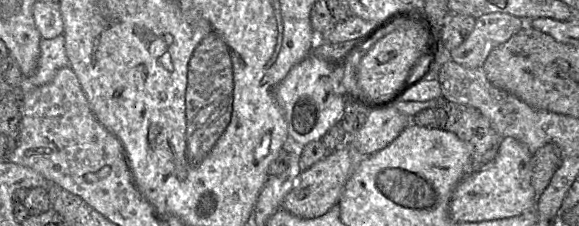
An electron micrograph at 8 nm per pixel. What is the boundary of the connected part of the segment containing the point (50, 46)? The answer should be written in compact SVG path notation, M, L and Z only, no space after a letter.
M64 35L52 39L41 38L40 56L35 73L30 77L23 77L21 88L33 89L45 85L53 80L57 71L69 66L65 50Z

